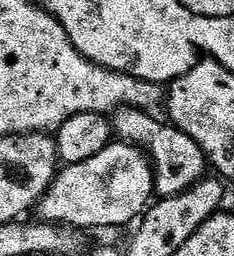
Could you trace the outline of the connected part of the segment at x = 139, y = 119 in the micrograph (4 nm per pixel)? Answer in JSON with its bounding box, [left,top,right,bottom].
[112,107,208,199]

